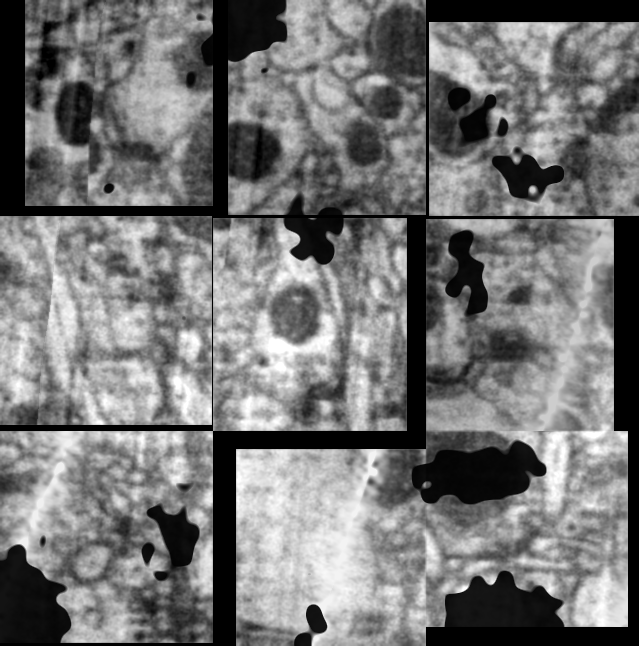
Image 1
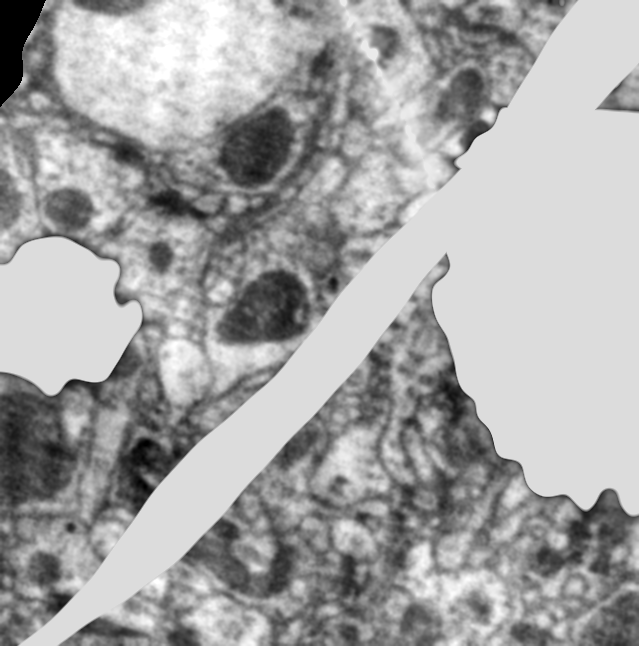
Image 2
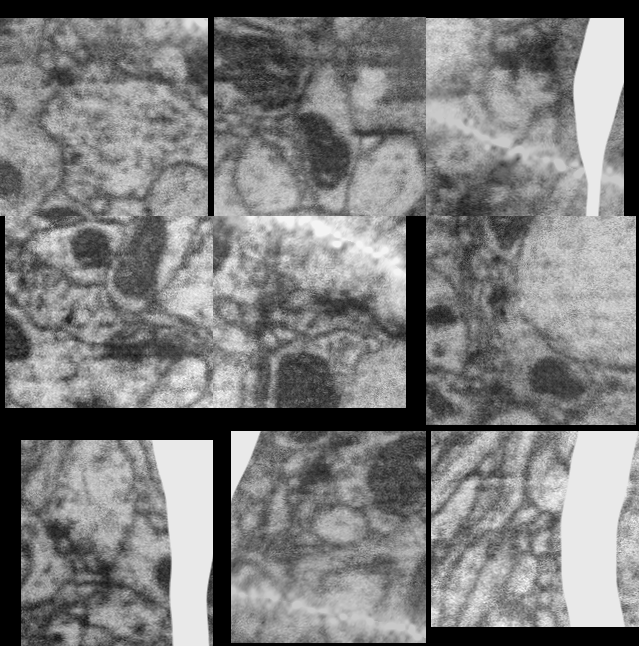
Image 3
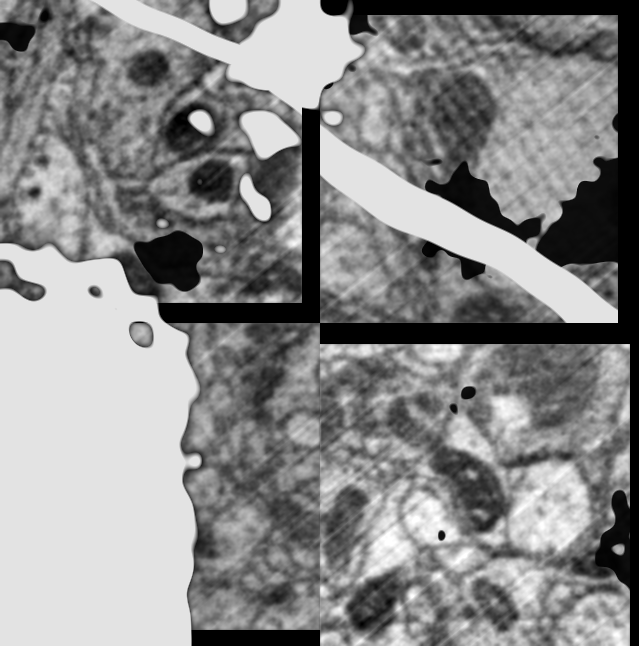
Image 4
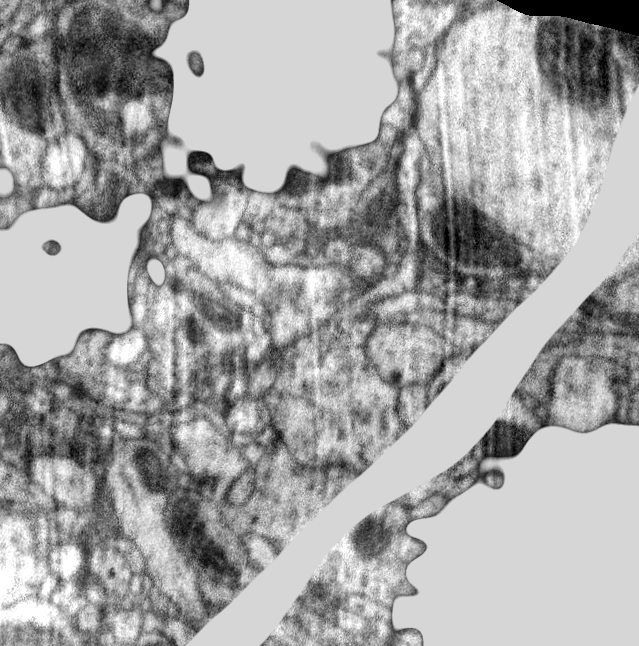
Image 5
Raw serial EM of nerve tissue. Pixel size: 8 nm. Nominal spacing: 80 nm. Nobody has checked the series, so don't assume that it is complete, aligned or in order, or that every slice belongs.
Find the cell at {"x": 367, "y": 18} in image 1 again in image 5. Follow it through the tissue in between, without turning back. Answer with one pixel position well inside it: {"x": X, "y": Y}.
{"x": 413, "y": 407}

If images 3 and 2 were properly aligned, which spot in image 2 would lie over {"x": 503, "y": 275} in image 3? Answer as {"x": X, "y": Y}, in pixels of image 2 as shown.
{"x": 302, "y": 77}

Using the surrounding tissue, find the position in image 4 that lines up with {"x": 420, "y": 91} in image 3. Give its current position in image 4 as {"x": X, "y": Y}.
{"x": 565, "y": 413}

